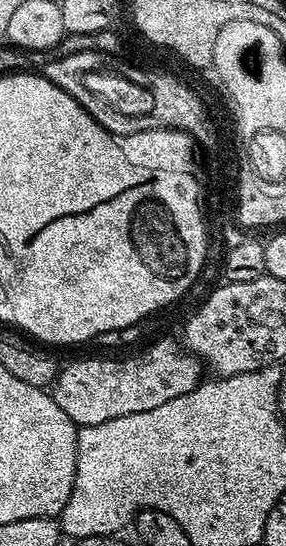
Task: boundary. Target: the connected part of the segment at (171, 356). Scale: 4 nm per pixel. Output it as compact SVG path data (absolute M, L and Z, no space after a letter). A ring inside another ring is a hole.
M162 338L135 358L82 358L63 365L57 371L52 393L56 404L81 428L116 420L116 416L160 408L160 404L192 392L203 378L204 367L199 358L185 349L181 341Z

